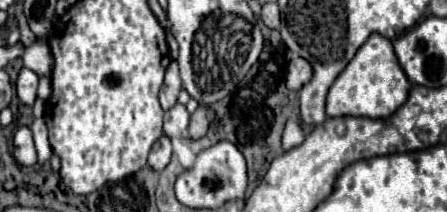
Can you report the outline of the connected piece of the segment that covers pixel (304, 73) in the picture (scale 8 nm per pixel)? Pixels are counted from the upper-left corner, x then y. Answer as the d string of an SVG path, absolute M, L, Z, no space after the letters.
M300 56L292 58L286 68L286 88L300 90L302 84L306 84L310 78L312 78L312 66Z

